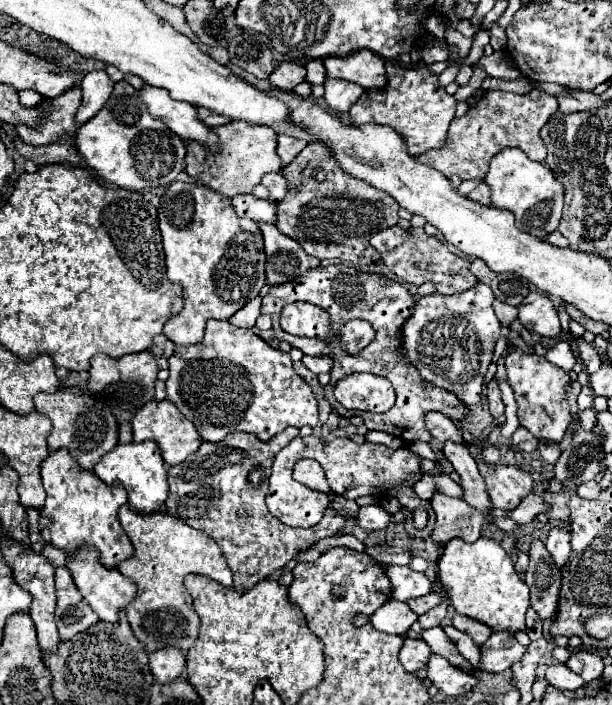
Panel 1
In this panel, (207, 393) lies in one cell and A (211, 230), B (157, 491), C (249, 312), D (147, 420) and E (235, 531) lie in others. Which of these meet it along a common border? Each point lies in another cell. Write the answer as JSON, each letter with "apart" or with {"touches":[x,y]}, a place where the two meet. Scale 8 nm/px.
{"A":{"touches":[204,332]},"B":"apart","C":{"touches":[237,326]},"D":{"touches":[185,417]},"E":{"touches":[252,434]}}

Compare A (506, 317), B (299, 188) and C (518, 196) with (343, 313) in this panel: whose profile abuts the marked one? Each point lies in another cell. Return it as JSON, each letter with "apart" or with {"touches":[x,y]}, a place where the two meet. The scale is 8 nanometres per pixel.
{"A":"apart","B":{"touches":[351,265]},"C":"apart"}

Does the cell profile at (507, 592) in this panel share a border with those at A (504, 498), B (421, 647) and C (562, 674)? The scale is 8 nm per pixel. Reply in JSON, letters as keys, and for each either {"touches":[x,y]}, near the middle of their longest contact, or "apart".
{"A":"apart","B":"apart","C":"apart"}

